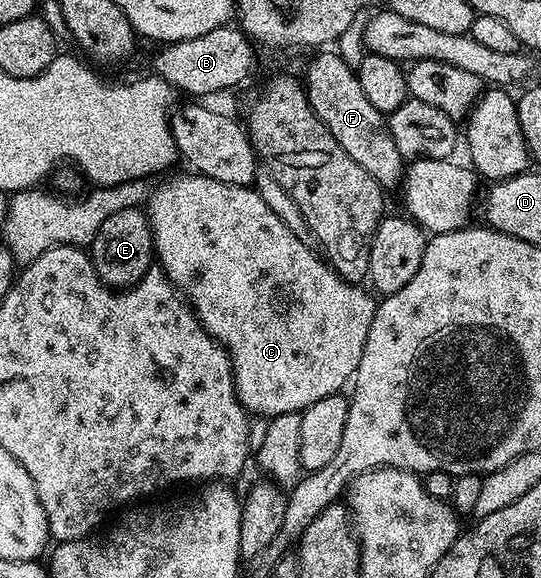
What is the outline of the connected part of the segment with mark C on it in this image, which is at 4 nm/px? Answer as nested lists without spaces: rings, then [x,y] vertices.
[[[196,171],[188,172],[182,177],[171,178],[166,185],[161,185],[158,189],[156,186],[150,192],[147,216],[153,232],[155,261],[169,276],[169,282],[176,287],[177,292],[188,301],[199,323],[229,352],[229,361],[233,365],[233,382],[241,406],[250,415],[268,419],[284,413],[301,413],[307,407],[319,403],[319,399],[327,399],[327,395],[332,393],[341,393],[344,385],[346,388],[352,382],[359,367],[359,359],[363,359],[363,343],[367,343],[367,331],[371,331],[371,319],[375,319],[377,310],[374,294],[360,284],[343,280],[320,256],[317,258],[312,253],[314,250],[310,246],[295,239],[295,235],[287,231],[287,223],[283,223],[283,219],[279,219],[279,215],[275,215],[275,211],[267,207],[267,203],[263,203],[256,188],[219,183],[219,179],[205,177]]]

